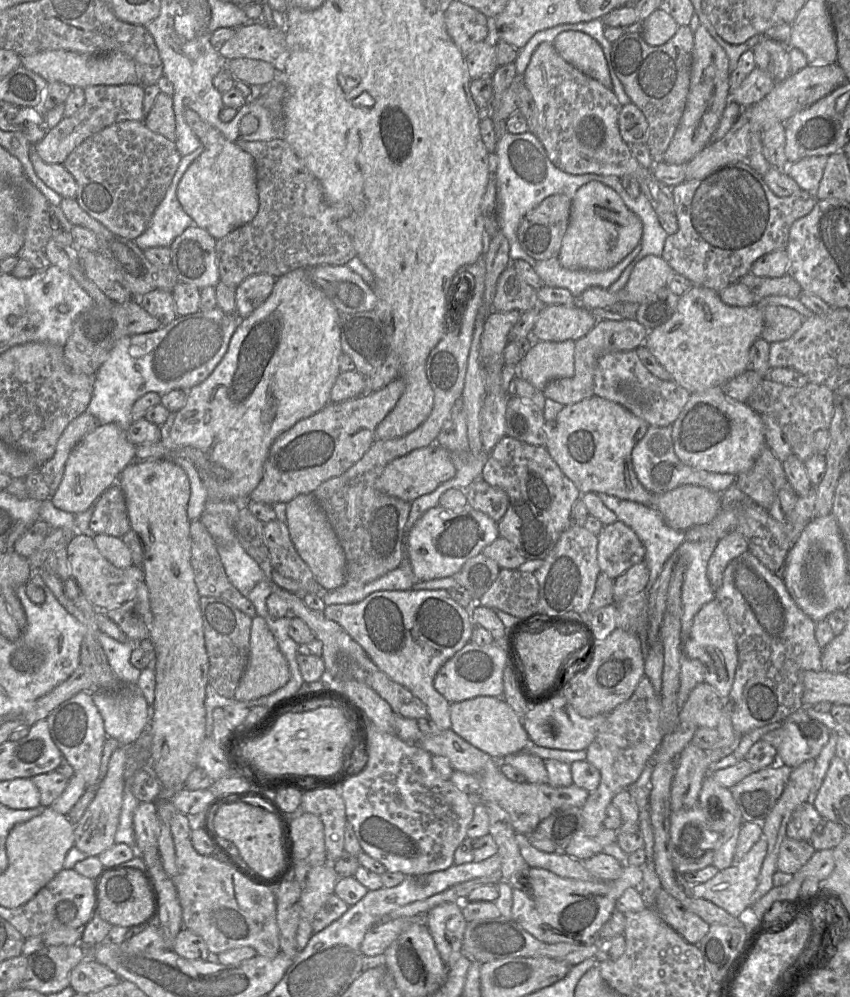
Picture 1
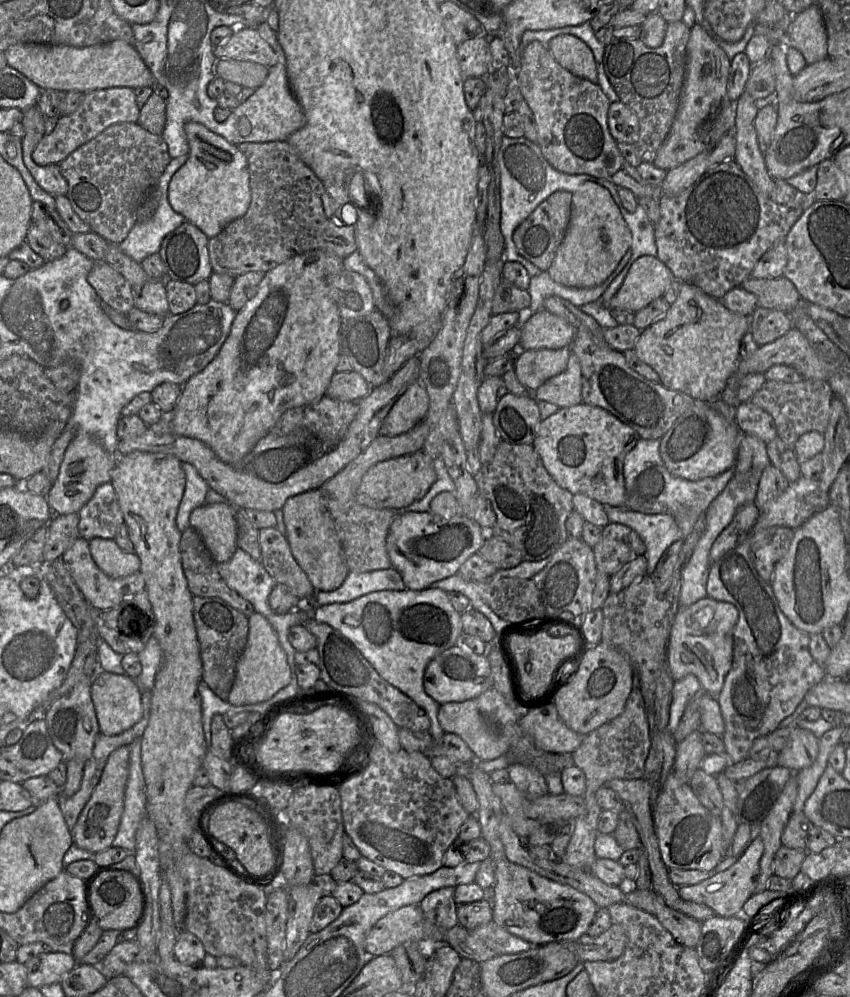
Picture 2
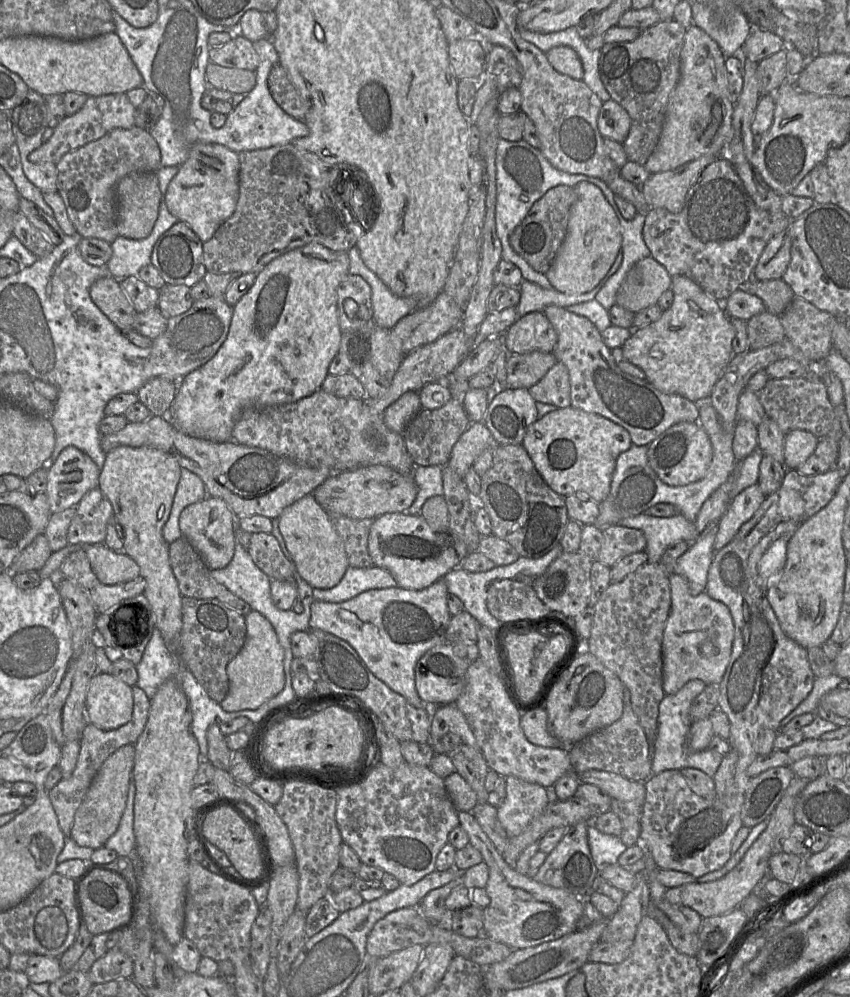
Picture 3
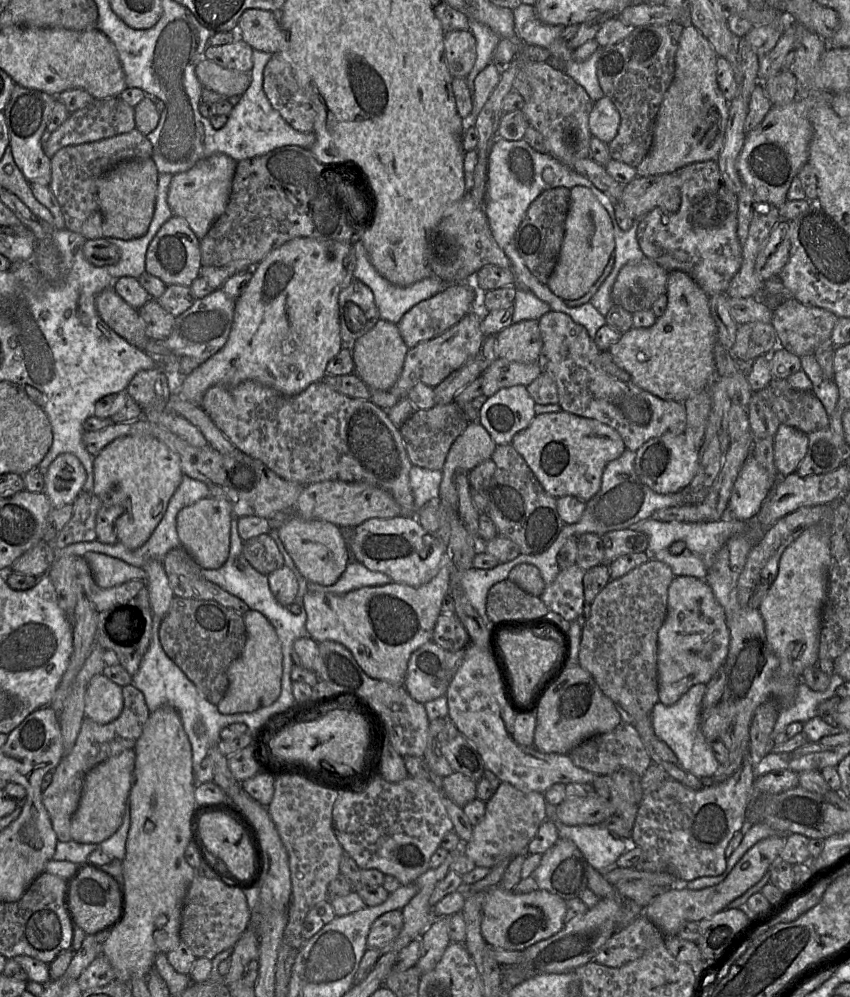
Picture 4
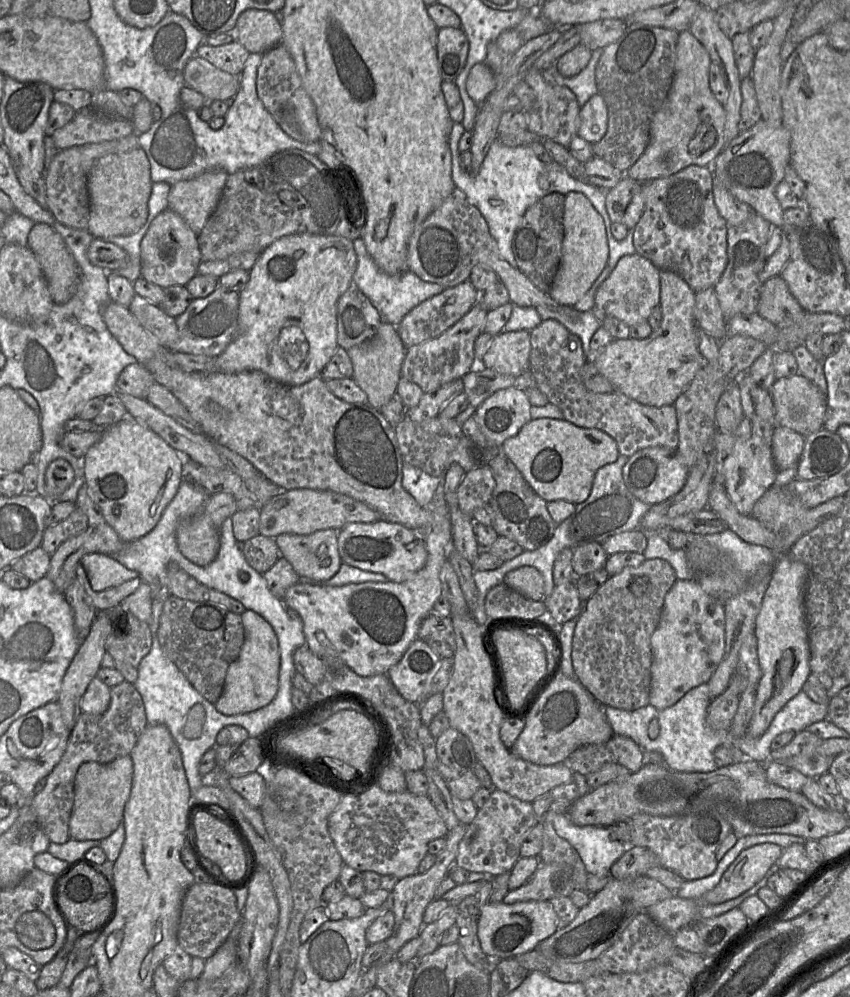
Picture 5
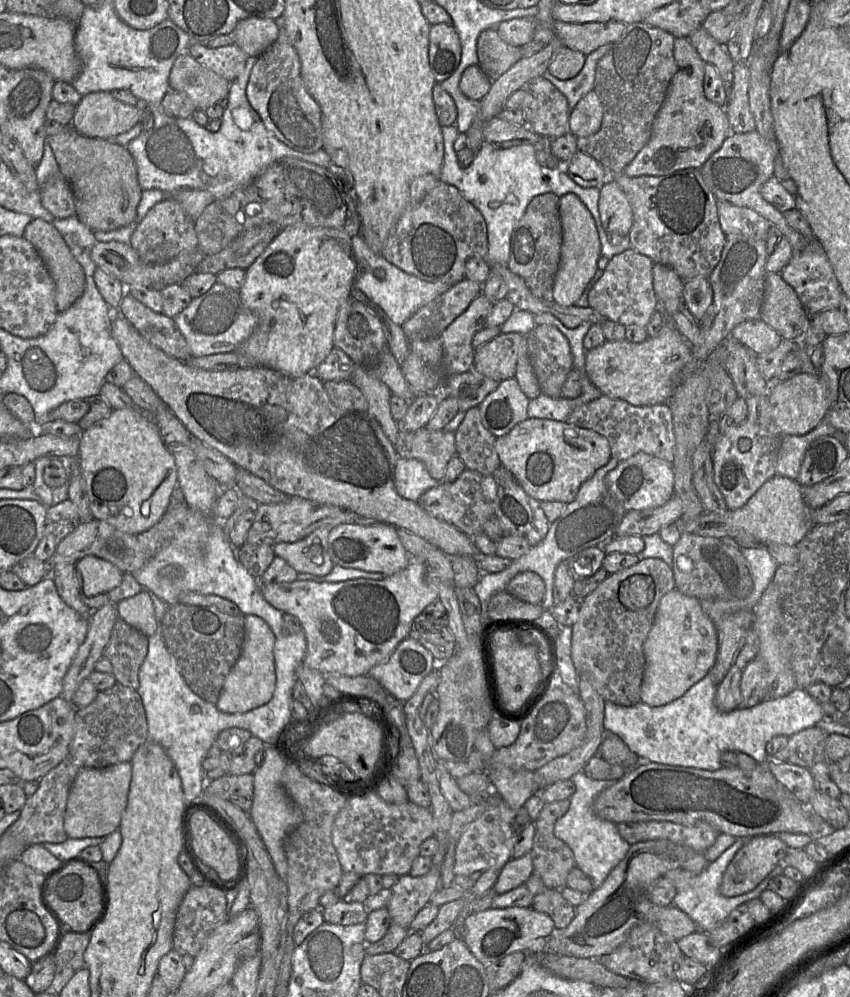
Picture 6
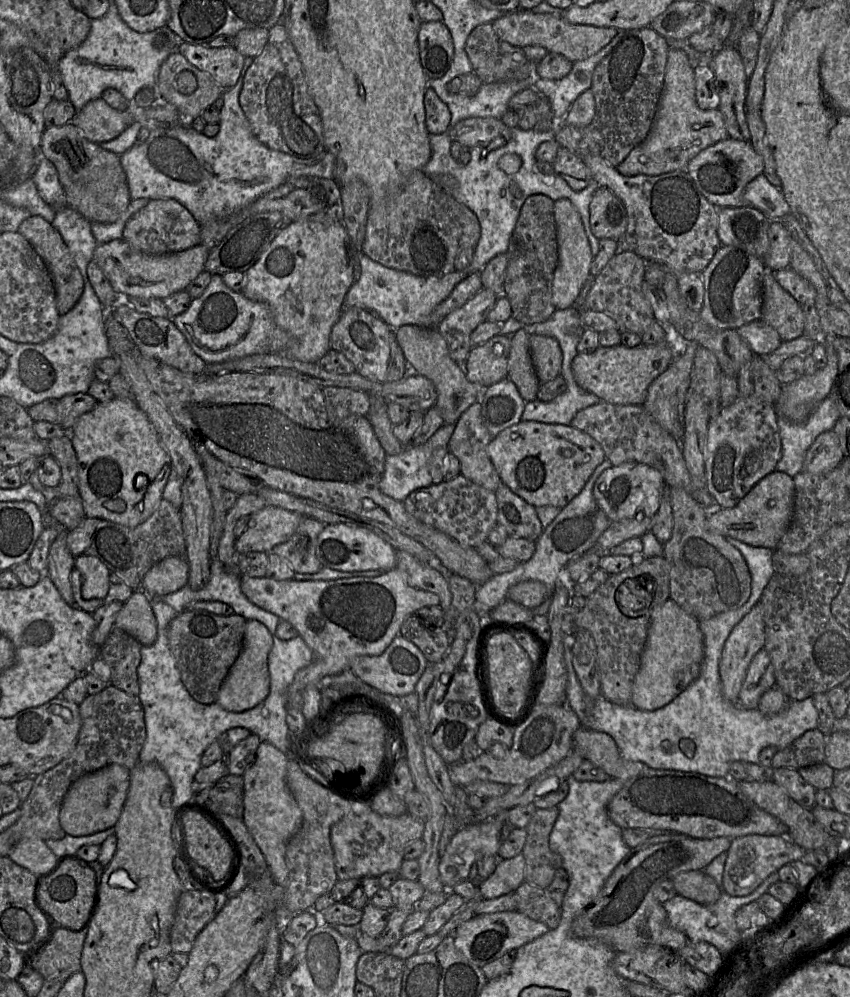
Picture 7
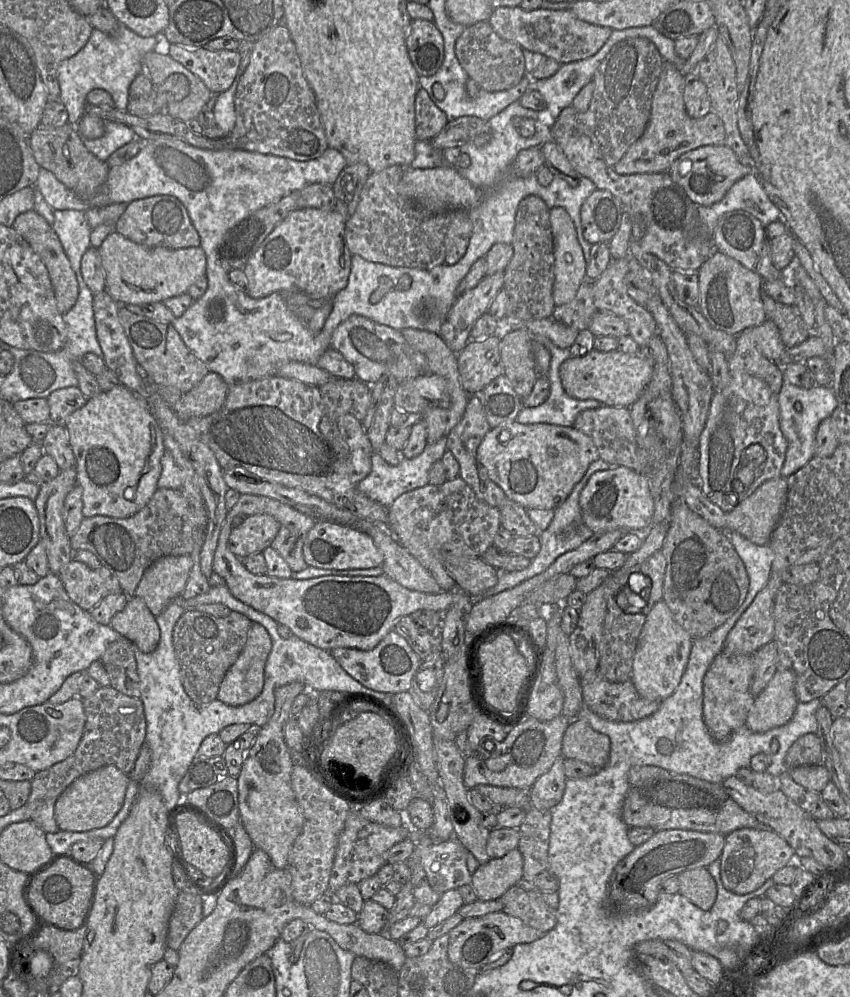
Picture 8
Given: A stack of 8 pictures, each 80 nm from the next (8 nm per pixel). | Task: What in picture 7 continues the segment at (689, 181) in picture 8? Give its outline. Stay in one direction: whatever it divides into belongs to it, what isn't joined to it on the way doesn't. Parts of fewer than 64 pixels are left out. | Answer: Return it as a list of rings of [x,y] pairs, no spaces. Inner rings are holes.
[[[730,137],[700,151],[687,164],[685,170],[693,178],[706,199],[717,208],[748,207],[743,192],[746,185],[763,173],[764,160],[749,141]]]

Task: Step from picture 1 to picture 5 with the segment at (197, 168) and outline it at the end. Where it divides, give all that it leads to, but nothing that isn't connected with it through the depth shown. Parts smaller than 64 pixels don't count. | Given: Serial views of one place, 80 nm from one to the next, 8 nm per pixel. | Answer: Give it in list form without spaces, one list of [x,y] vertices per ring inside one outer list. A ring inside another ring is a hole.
[[[215,169],[171,185],[169,208],[180,215],[197,236],[216,209],[228,176],[226,171]]]

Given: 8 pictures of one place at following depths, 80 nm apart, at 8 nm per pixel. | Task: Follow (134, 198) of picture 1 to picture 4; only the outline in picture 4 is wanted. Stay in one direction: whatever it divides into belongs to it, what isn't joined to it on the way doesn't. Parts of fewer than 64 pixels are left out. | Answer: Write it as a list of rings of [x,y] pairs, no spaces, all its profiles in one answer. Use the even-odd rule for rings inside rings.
[[[136,128],[110,138],[60,149],[51,158],[52,177],[49,188],[60,205],[66,229],[84,236],[87,240],[104,238],[103,216],[98,201],[98,179],[119,163],[151,158],[152,152],[151,142]]]

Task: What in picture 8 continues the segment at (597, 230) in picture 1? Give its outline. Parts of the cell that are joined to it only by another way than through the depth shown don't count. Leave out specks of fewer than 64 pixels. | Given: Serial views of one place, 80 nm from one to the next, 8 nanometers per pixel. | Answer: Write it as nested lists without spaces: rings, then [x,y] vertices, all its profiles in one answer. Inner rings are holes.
[[[555,207],[550,221],[555,252],[553,298],[555,305],[560,306],[574,299],[586,279],[587,260],[569,213],[563,207]]]

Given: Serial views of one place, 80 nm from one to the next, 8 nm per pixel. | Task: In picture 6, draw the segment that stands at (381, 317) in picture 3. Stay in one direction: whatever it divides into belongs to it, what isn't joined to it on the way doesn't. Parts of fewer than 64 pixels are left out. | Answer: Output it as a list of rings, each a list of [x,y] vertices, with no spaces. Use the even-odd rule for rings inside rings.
[[[361,235],[352,237],[351,241],[356,257],[353,290],[361,291],[371,302],[379,306],[393,323],[399,326],[402,326],[421,307],[445,293],[452,286],[441,281],[425,281],[404,272],[380,254],[373,252]]]

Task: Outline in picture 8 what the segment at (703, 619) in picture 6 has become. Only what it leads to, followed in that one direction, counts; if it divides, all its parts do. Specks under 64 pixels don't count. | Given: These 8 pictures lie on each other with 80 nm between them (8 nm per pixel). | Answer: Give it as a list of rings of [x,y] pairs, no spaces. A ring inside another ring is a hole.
[[[657,602],[646,617],[633,660],[631,681],[639,695],[652,701],[671,696],[687,667],[692,645],[692,637],[675,621],[667,604]]]

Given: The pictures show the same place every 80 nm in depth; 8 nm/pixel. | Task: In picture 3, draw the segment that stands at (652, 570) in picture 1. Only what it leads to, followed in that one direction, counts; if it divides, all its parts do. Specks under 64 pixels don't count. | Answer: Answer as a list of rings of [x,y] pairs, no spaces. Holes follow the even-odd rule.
[[[638,514],[621,520],[618,525],[638,529],[646,538],[647,563],[659,563],[663,553],[673,543],[684,541],[694,543],[698,538],[695,522],[681,514],[672,517],[653,517]]]

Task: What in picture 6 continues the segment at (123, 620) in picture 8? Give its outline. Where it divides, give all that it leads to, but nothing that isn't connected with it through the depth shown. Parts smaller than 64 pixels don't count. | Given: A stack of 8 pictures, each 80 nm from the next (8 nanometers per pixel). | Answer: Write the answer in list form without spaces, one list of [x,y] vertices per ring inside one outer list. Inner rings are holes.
[[[142,589],[133,597],[120,601],[117,604],[117,613],[119,618],[147,637],[152,636],[157,630],[151,593],[146,589]]]

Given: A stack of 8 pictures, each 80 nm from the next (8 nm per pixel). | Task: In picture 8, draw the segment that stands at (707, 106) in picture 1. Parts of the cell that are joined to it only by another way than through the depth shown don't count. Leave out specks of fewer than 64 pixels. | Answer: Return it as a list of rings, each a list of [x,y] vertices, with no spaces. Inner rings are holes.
[[[665,61],[651,103],[650,118],[642,136],[613,167],[620,175],[664,173],[682,154],[705,145],[724,145],[725,128],[720,116],[711,110],[699,119],[691,118],[683,101],[685,76],[680,67]]]

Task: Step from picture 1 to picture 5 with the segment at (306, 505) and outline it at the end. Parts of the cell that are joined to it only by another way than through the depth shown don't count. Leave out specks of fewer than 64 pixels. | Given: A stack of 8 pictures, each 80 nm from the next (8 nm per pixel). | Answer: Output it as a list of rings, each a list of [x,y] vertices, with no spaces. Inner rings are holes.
[[[323,529],[308,535],[281,534],[275,540],[280,554],[292,565],[299,577],[326,581],[337,573],[342,564],[337,544],[338,531]]]

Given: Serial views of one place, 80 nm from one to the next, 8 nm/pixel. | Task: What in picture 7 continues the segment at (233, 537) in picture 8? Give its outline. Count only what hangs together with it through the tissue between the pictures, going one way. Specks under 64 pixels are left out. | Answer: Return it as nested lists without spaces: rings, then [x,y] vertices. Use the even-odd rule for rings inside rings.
[[[267,505],[251,514],[246,530],[235,540],[235,549],[239,554],[249,552],[271,552],[278,544],[286,542],[296,531],[302,515],[281,507]]]

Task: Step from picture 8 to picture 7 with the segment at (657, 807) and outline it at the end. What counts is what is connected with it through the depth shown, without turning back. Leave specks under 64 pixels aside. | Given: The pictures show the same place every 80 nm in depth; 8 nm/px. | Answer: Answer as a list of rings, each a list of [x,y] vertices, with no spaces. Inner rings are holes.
[[[648,766],[638,775],[626,780],[607,807],[610,819],[620,828],[642,828],[670,831],[693,838],[736,837],[749,834],[786,836],[787,826],[773,815],[759,808],[739,788],[739,781],[731,777],[711,777],[695,772],[653,769]]]

